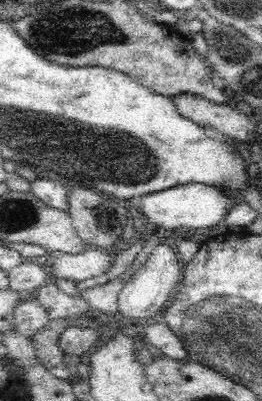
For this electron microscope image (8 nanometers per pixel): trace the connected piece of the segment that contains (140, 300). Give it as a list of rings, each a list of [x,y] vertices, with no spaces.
[[[160,242],[146,259],[146,263],[140,270],[131,276],[131,279],[124,285],[123,290],[118,294],[117,307],[119,312],[127,318],[138,318],[150,322],[159,319],[161,309],[166,305],[170,294],[177,286],[177,281],[182,274],[182,266],[178,264],[178,255],[174,246],[167,242]]]

